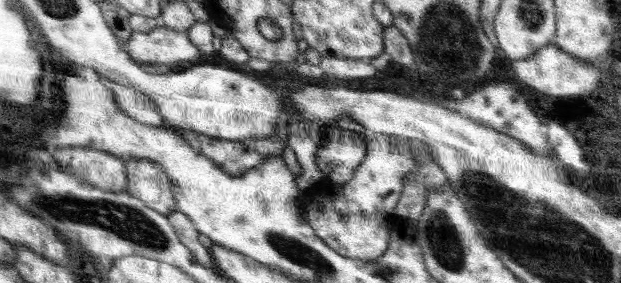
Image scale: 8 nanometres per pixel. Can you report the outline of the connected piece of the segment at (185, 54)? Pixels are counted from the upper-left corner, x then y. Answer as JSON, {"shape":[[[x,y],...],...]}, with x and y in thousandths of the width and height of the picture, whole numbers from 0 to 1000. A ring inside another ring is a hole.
{"shape":[[[256,92],[237,117],[214,110],[201,152],[201,180],[209,205],[227,226],[279,226],[291,216],[312,216],[322,198],[319,166],[304,141],[301,113],[283,110],[269,95]]]}

